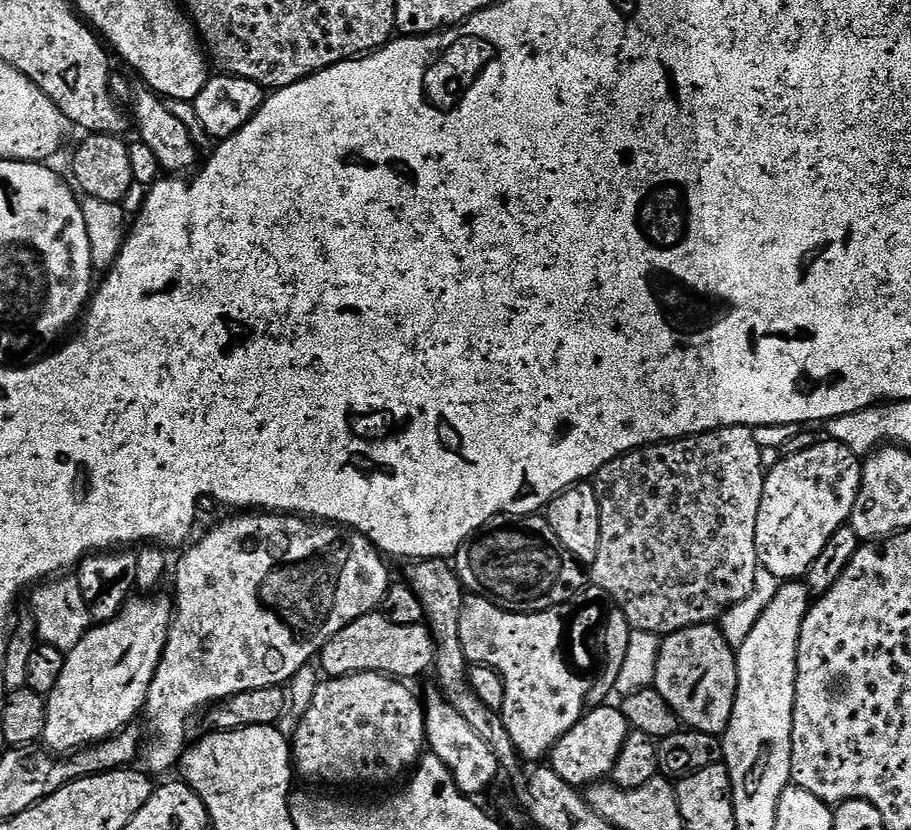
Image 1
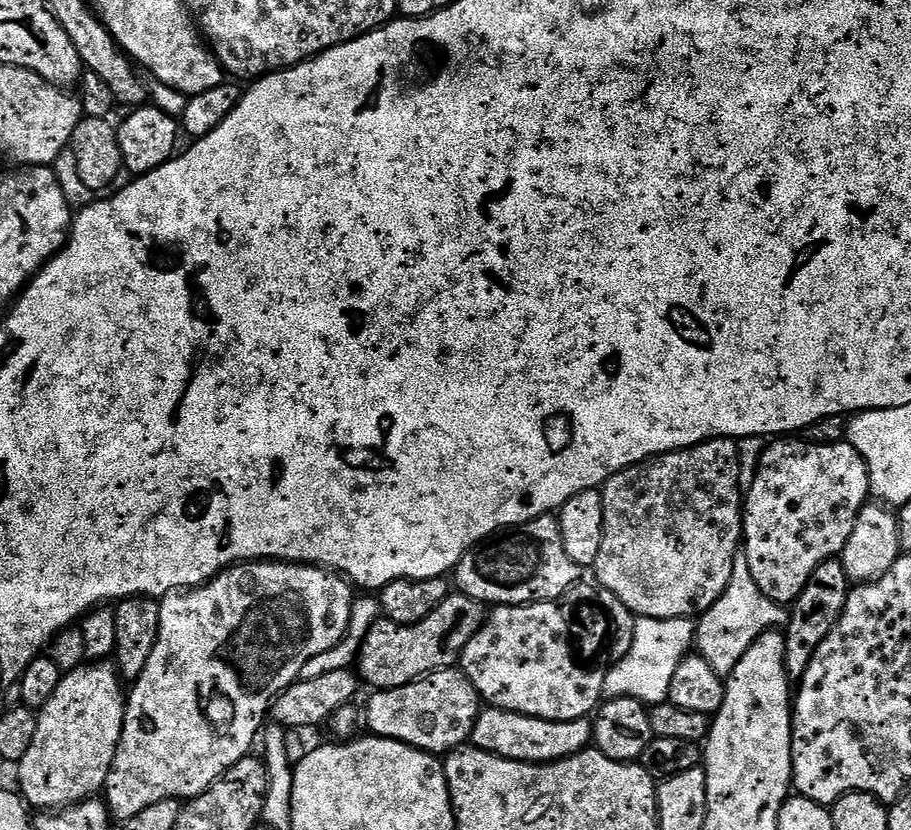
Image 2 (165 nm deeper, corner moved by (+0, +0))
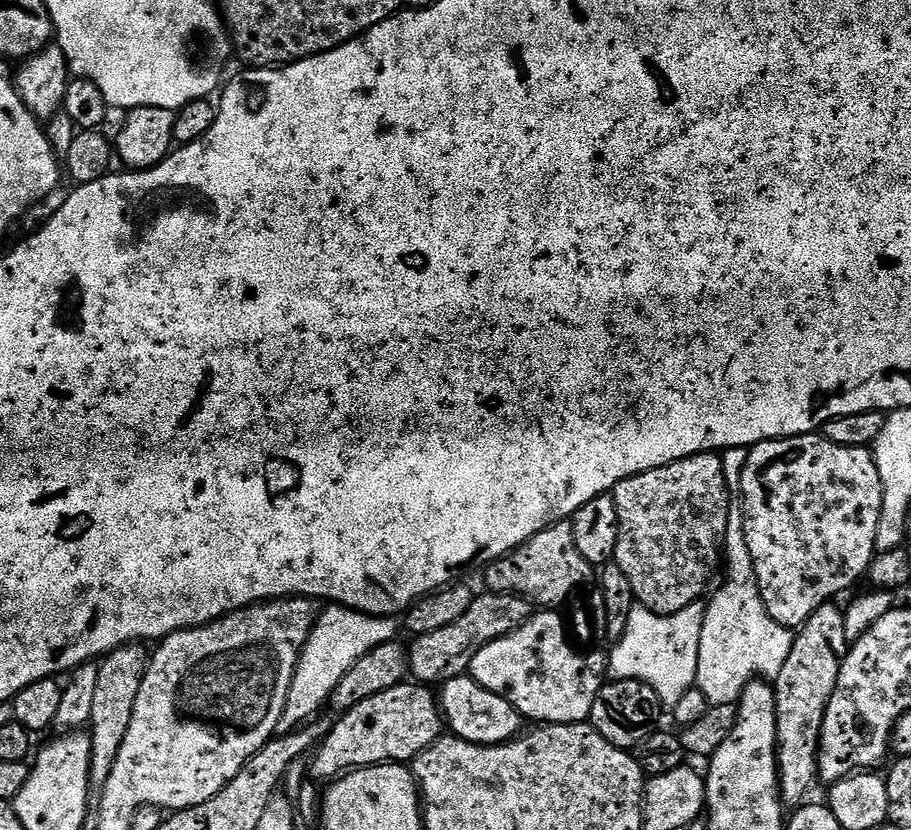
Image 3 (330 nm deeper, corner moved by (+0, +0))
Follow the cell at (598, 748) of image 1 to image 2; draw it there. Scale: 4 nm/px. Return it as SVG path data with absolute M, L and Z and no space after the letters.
M488 706L481 711L480 717L474 722L470 744L471 747L480 748L483 752L501 756L503 760L524 760L528 764L549 764L555 760L565 760L584 751L593 743L593 740L594 724L588 718L582 720L543 720Z

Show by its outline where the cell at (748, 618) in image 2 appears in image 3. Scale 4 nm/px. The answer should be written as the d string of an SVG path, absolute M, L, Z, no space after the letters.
M729 491L730 514L726 522L723 551L726 553L726 568L728 564L728 577L724 585L711 593L712 601L707 601L704 609L704 622L702 624L702 642L698 646L698 674L696 687L708 699L709 705L736 704L742 690L757 678L775 678L782 670L786 658L790 658L790 650L794 639L793 629L782 626L766 610L760 597L760 587L754 574L754 562L750 558L750 546L746 546L744 533L744 499L739 491Z

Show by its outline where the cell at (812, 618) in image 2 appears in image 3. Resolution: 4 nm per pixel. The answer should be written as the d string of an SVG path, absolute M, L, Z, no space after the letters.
M829 602L814 612L808 621L795 633L792 649L790 650L790 658L786 658L786 662L782 666L782 670L774 678L774 687L776 689L776 769L778 770L778 778L780 779L780 799L785 805L799 806L809 799L808 791L812 788L812 783L817 783L816 775L816 755L820 752L820 735L822 734L822 722L826 714L826 706L830 702L830 698L834 694L834 686L838 682L838 674L840 673L840 661L847 654L850 647L850 641L846 638L846 618L844 617L845 609L839 608L839 603Z

